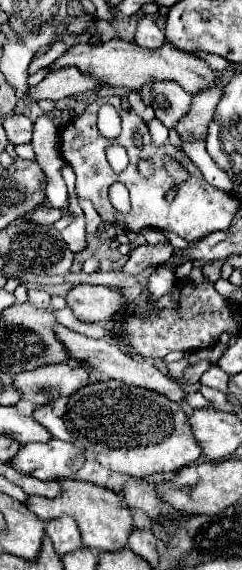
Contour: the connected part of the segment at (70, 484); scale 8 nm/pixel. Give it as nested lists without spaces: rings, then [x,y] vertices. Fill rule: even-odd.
[[[61,478],[59,482],[65,488],[65,492],[59,498],[47,500],[39,496],[31,496],[27,504],[29,510],[35,512],[45,522],[57,520],[61,516],[71,516],[79,524],[85,548],[93,548],[97,552],[121,552],[127,546],[127,538],[135,528],[131,512],[123,506],[121,498],[113,490],[95,486],[91,482],[81,482],[71,478]]]

